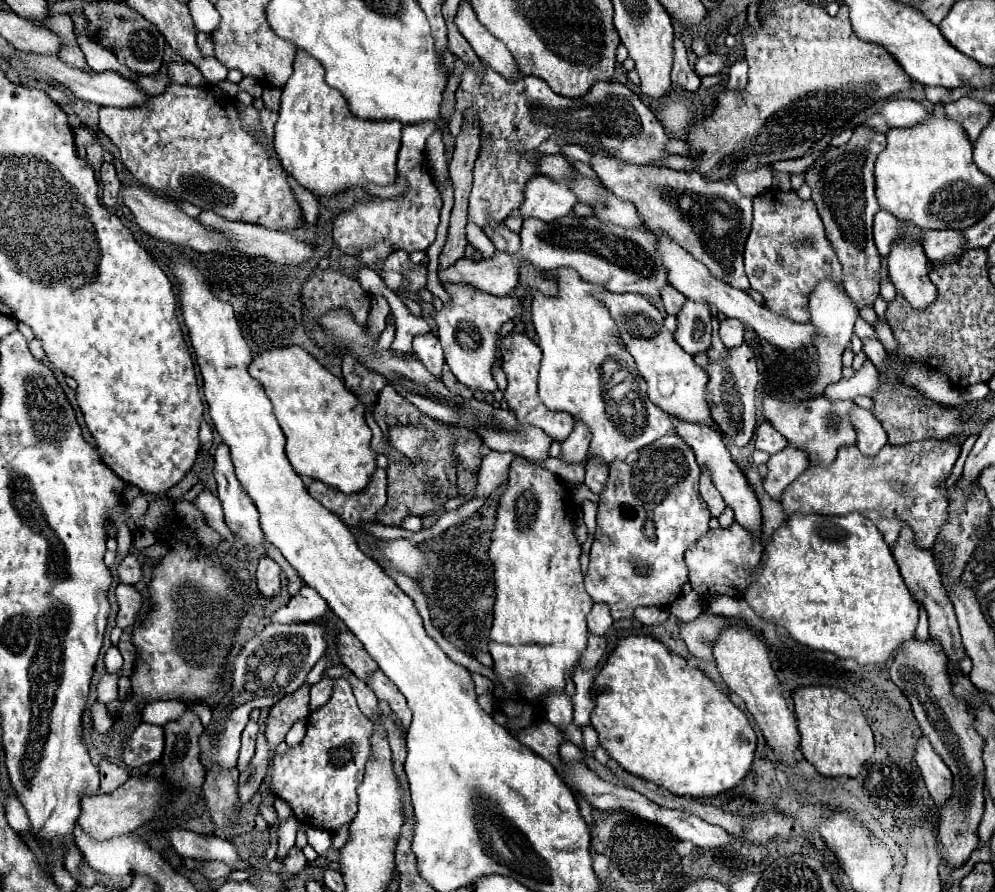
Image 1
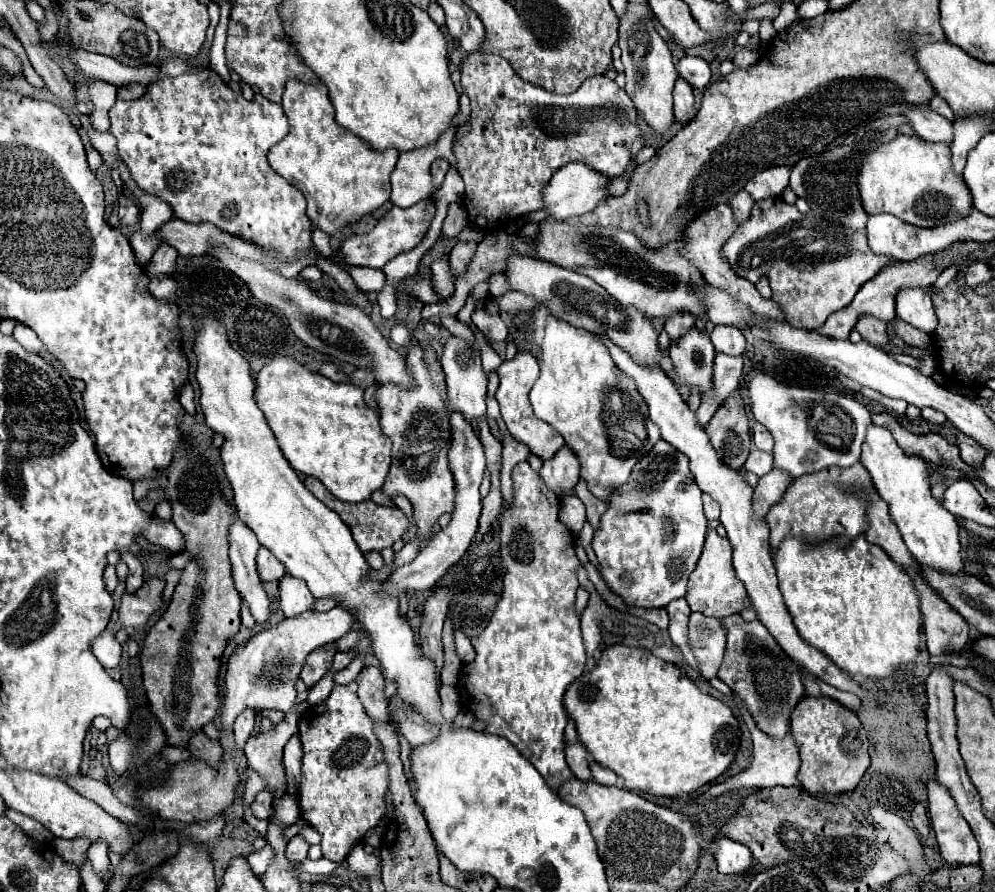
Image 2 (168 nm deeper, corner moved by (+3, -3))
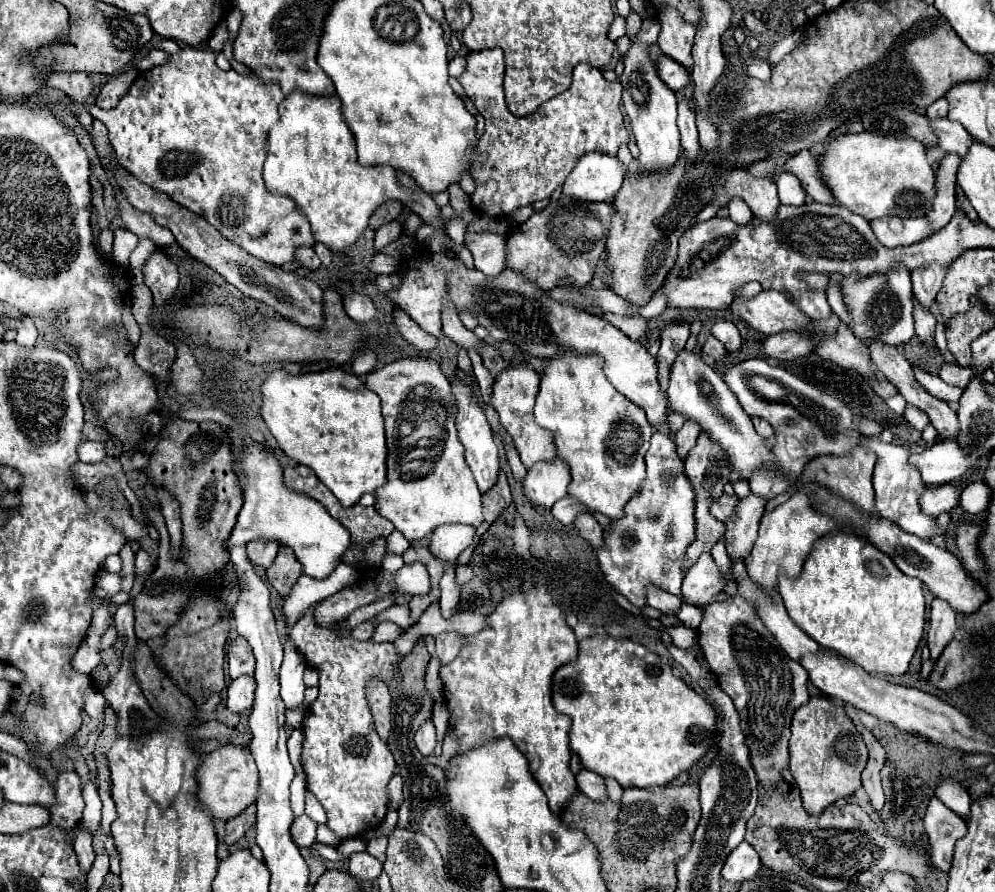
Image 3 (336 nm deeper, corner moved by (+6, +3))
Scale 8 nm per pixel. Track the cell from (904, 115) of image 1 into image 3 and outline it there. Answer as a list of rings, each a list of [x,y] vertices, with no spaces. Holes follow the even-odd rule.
[[[938,119],[938,121],[930,121],[930,125],[936,131],[938,143],[946,153],[956,153],[964,157],[970,145],[974,143],[974,137],[958,123],[952,123],[948,119]]]

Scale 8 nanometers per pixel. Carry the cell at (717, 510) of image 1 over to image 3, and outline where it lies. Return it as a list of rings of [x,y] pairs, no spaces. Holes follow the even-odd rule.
[[[722,495],[712,507],[710,507],[710,511],[714,513],[714,517],[718,519],[718,521],[728,521],[730,517],[732,517],[732,513],[734,513],[734,509],[736,509],[736,505],[738,505],[738,497],[736,495]]]

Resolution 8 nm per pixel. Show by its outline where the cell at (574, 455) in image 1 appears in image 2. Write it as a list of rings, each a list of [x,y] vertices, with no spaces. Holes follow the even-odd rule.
[[[563,445],[551,459],[543,461],[539,475],[553,493],[559,493],[561,489],[573,489],[579,481],[577,455],[571,447]]]

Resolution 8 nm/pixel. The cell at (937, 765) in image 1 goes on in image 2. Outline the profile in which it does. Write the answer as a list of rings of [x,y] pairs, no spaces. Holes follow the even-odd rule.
[[[931,779],[927,785],[927,795],[929,795],[929,817],[931,817],[931,825],[935,829],[941,857],[947,863],[961,863],[961,865],[979,863],[979,845],[975,841],[975,835],[973,835],[969,823],[959,813],[959,807],[957,807],[953,795],[949,793],[949,789],[945,789],[937,779]]]

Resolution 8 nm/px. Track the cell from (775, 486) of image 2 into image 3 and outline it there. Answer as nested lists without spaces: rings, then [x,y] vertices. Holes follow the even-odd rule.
[[[748,495],[740,499],[734,517],[726,523],[726,551],[732,561],[746,559],[758,533],[760,519],[764,515],[766,501],[758,501],[758,497]]]

